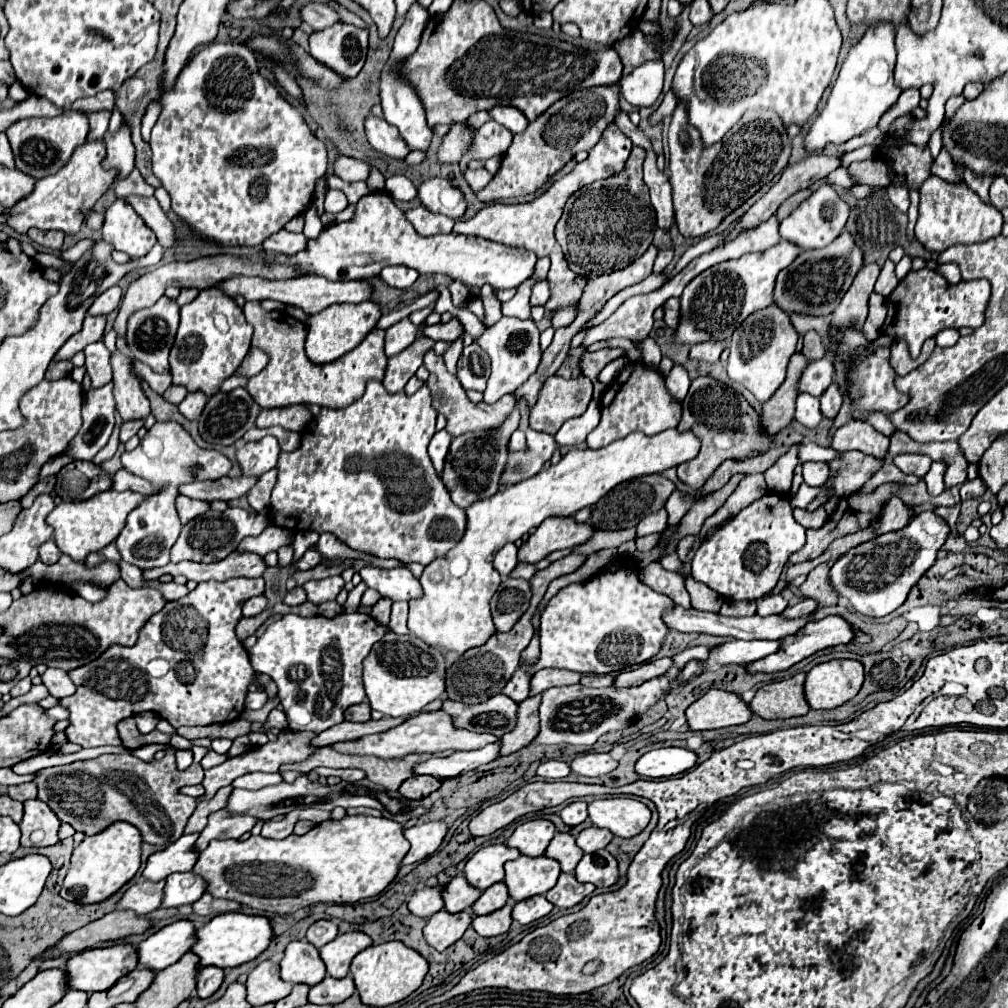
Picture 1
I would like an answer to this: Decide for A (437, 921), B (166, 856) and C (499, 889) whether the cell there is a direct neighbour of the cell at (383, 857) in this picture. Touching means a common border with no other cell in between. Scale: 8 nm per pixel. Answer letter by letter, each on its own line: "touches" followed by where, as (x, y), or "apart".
A: apart
B: touches (196, 862)
C: apart

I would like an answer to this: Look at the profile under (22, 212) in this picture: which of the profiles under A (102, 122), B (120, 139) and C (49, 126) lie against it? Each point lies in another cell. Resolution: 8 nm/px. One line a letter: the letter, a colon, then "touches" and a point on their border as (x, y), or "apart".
A: touches (94, 140)
B: touches (104, 158)
C: touches (63, 165)

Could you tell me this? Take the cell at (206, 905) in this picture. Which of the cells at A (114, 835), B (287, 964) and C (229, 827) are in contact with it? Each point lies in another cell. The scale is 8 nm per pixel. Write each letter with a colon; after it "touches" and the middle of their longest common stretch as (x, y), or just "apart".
A: apart
B: apart
C: apart

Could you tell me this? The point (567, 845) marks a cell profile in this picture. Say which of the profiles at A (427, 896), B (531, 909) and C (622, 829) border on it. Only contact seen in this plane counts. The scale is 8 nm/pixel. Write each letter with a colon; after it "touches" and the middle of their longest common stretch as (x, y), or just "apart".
A: apart
B: apart
C: apart

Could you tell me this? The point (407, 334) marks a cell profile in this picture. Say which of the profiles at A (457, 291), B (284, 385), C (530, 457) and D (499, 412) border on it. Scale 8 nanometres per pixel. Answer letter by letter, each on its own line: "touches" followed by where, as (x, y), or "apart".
A: apart
B: touches (383, 345)
C: apart
D: apart

